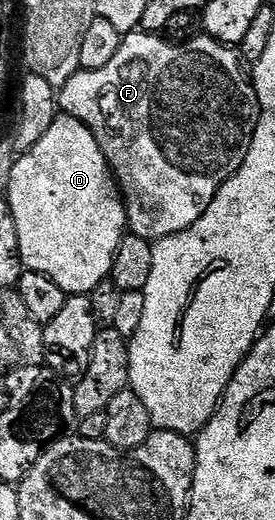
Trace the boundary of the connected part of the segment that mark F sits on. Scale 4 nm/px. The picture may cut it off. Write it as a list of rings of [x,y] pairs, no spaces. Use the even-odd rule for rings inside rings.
[[[136,30],[124,35],[117,55],[113,57],[113,62],[109,62],[109,66],[101,66],[101,70],[77,71],[73,74],[73,78],[69,78],[69,82],[65,82],[63,88],[58,89],[58,107],[66,115],[77,118],[91,131],[93,138],[97,138],[97,146],[101,146],[111,171],[115,173],[121,199],[127,210],[130,235],[154,242],[191,228],[193,222],[197,222],[197,218],[201,218],[205,210],[209,210],[213,198],[221,190],[223,183],[239,169],[241,162],[245,162],[245,154],[249,154],[249,146],[257,130],[259,99],[255,93],[252,77],[248,69],[246,72],[243,67],[245,67],[245,61],[238,47],[219,44],[206,34],[196,35],[194,40],[188,40],[186,44],[173,44],[162,35]]]

